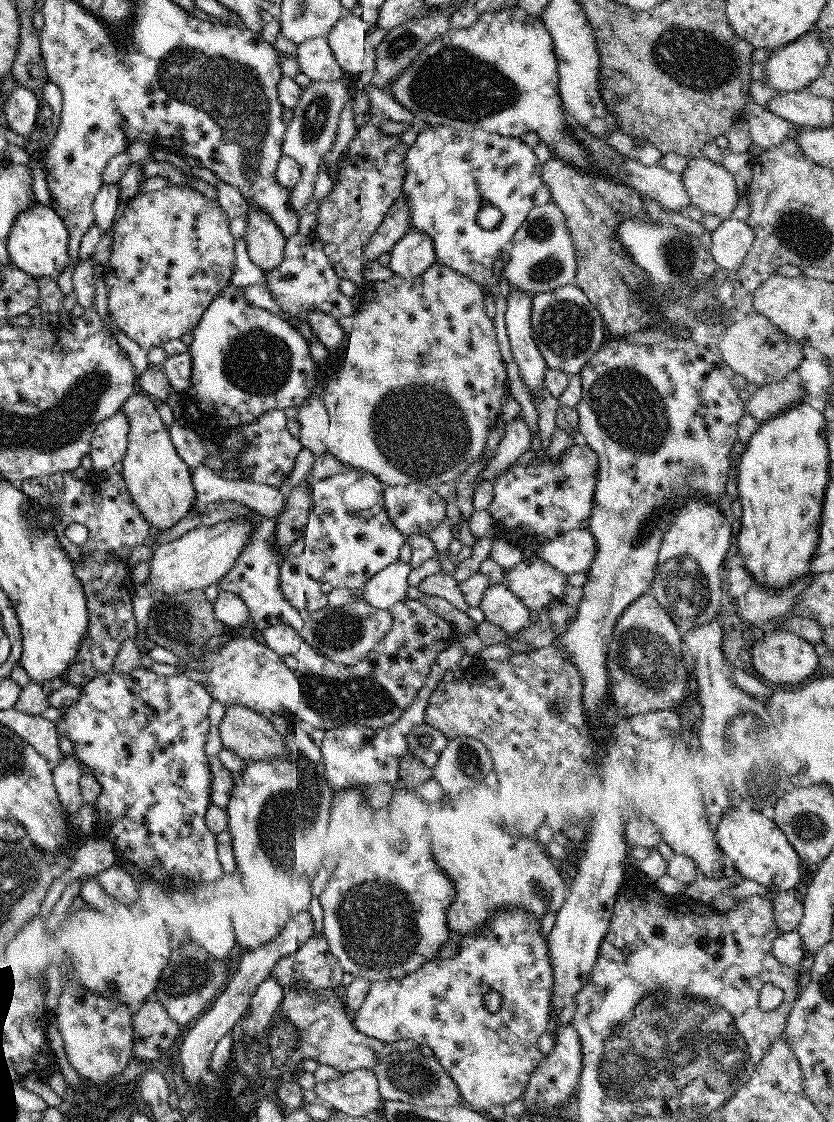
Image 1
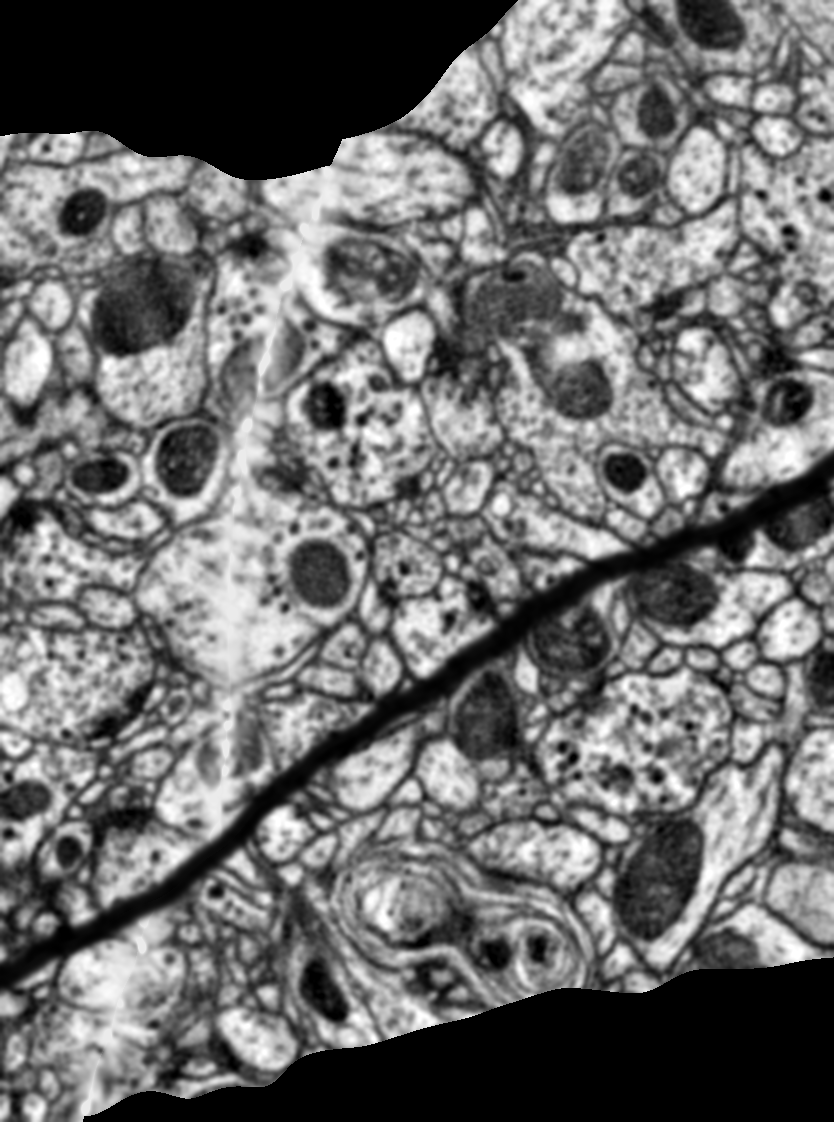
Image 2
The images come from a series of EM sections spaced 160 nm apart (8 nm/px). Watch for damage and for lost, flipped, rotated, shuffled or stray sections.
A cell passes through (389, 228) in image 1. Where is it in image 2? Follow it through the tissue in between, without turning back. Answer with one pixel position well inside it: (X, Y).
(56, 616)

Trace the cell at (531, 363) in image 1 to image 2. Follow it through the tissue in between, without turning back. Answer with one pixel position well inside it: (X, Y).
(137, 520)

